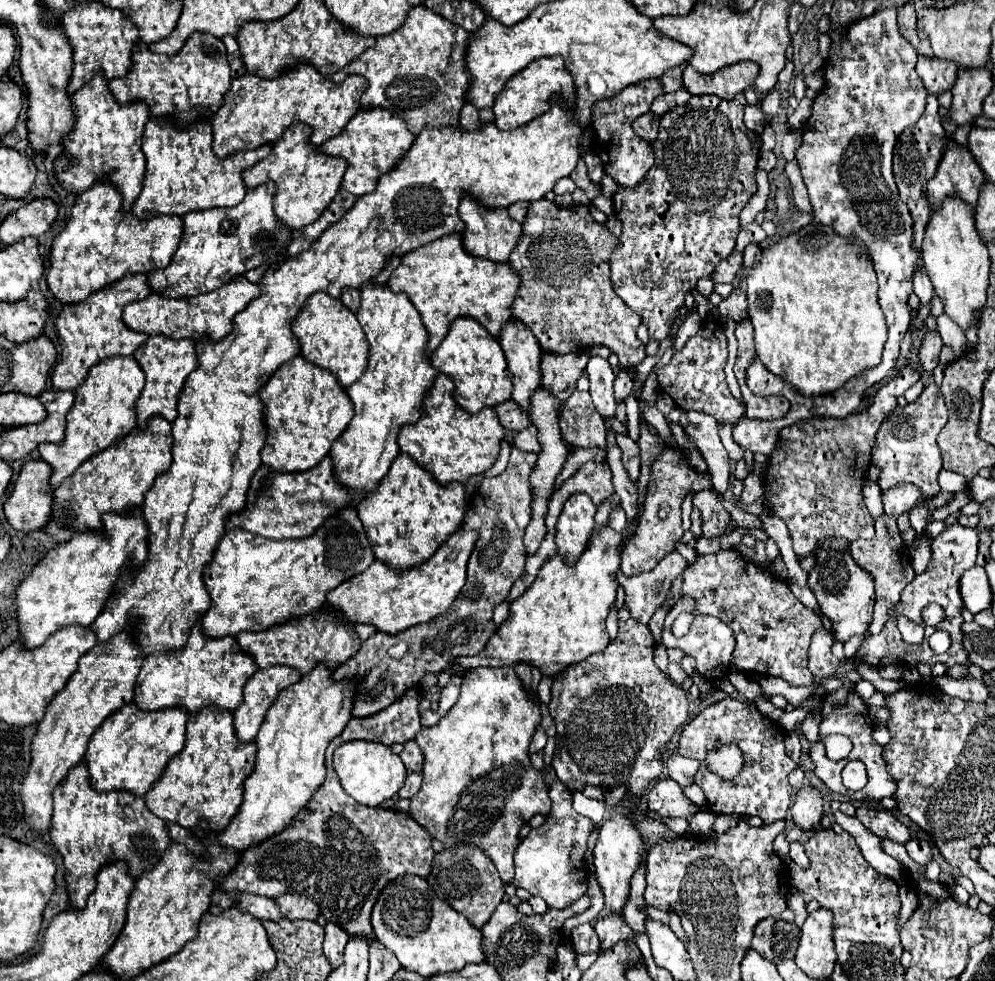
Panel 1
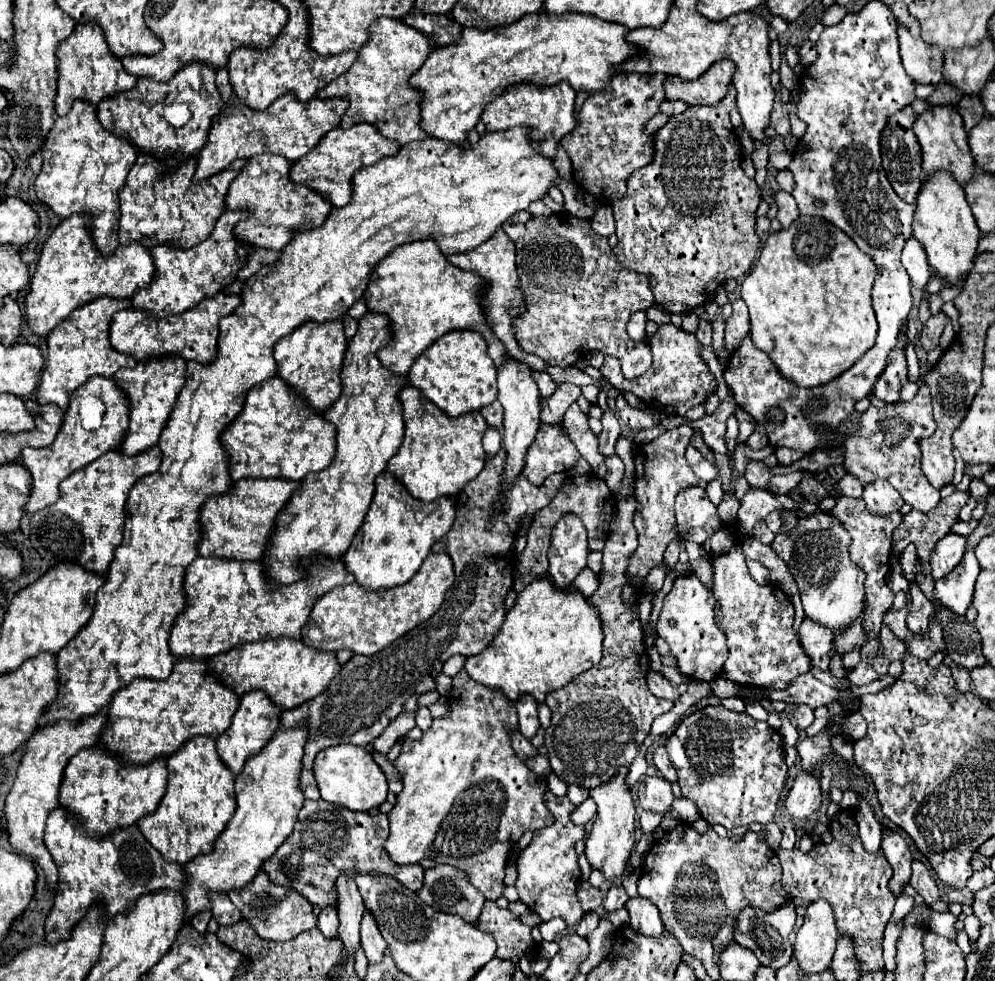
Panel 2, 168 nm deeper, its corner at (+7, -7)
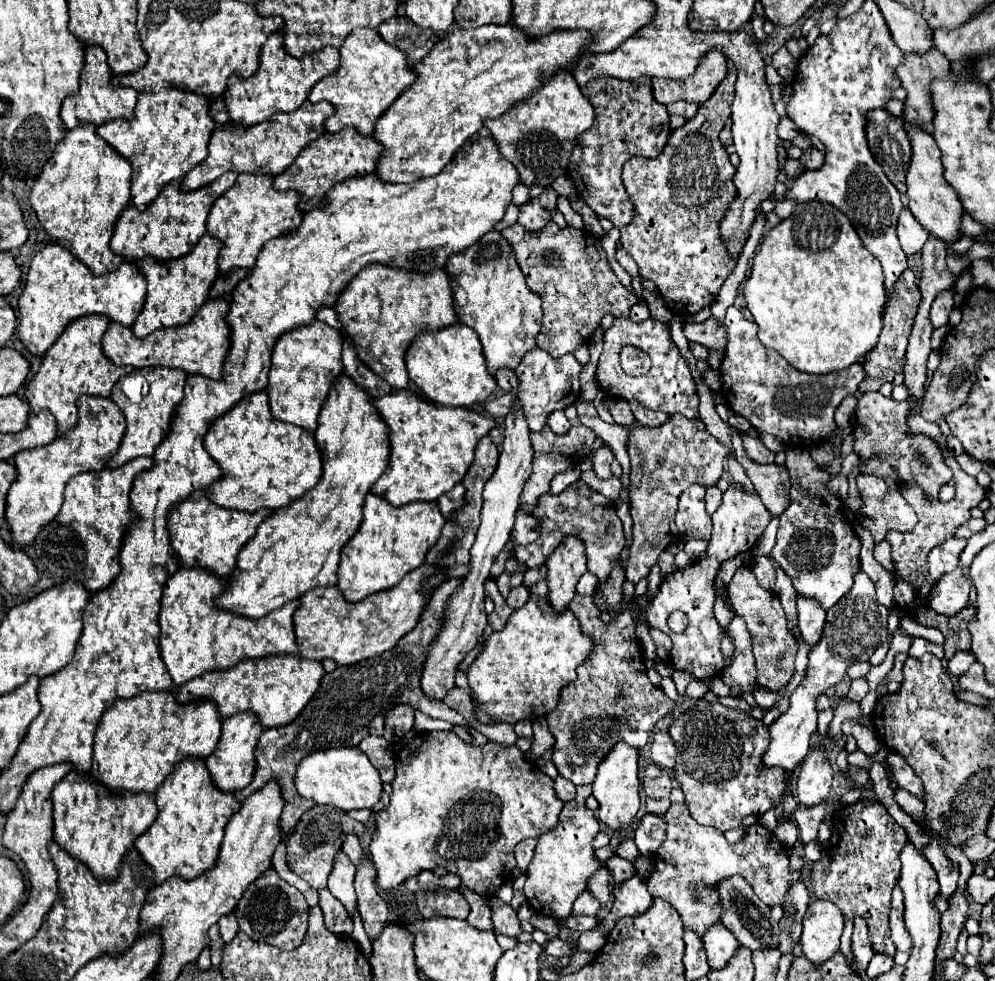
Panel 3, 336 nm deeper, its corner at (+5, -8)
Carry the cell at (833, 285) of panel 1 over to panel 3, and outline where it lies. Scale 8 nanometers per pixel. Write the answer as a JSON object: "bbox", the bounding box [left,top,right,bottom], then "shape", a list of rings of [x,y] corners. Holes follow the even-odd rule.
{"bbox":[743,202,885,374],"shape":[[[821,202],[797,204],[793,214],[763,238],[753,260],[751,276],[745,282],[743,296],[759,326],[757,338],[761,344],[777,350],[793,368],[807,374],[831,374],[863,360],[877,344],[883,326],[881,312],[885,290],[881,264],[865,250],[845,214]]]}

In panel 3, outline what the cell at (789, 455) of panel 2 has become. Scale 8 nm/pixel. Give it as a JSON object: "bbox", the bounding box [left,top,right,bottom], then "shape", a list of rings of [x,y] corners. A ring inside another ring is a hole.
{"bbox":[771,448,861,610],"shape":[[[787,448],[787,470],[791,476],[791,504],[779,518],[777,544],[771,558],[793,580],[801,596],[817,600],[831,610],[853,586],[853,574],[859,572],[861,542],[853,528],[843,520],[843,502],[827,490],[829,474],[813,462],[805,448]]]}

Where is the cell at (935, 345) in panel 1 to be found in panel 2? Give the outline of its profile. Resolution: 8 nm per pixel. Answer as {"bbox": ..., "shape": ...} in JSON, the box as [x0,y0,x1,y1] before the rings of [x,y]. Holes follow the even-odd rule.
{"bbox":[919,311,947,351],"shape":[[[943,311],[937,313],[937,315],[933,315],[933,317],[927,321],[927,325],[923,327],[923,331],[921,331],[921,335],[919,335],[919,341],[921,341],[921,345],[925,347],[925,351],[937,347],[939,337],[941,337],[941,333],[943,333],[943,329],[945,329],[945,323],[947,323],[947,315],[945,315]]]}

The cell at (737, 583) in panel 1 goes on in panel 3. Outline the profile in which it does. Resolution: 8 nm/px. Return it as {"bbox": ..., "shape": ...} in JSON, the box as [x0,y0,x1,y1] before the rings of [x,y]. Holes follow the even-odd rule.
{"bbox":[727,566,797,692],"shape":[[[741,566],[735,572],[733,580],[727,584],[727,594],[733,606],[733,612],[745,620],[751,632],[753,656],[755,656],[755,666],[757,666],[757,686],[771,690],[771,692],[779,692],[781,688],[789,684],[789,680],[795,674],[795,654],[797,654],[797,640],[787,630],[785,612],[781,608],[779,598],[773,592],[757,584],[749,566]]]}

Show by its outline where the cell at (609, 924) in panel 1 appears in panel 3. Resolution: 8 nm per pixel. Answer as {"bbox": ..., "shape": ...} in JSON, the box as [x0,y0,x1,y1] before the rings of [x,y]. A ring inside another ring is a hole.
{"bbox":[571,892,599,916],"shape":[[[583,892],[583,894],[577,898],[571,914],[573,914],[573,916],[583,916],[583,914],[585,914],[585,916],[597,916],[597,914],[599,914],[599,902],[597,902],[589,892]]]}

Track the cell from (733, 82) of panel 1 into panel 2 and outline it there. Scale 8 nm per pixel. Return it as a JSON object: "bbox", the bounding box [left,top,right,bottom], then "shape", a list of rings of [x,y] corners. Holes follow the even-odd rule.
{"bbox":[663,59,735,105],"shape":[[[721,59],[721,61],[715,61],[699,79],[693,79],[693,81],[667,77],[663,81],[665,97],[669,101],[685,101],[689,105],[719,103],[727,93],[727,85],[731,83],[733,73],[735,73],[735,65],[729,59]]]}

